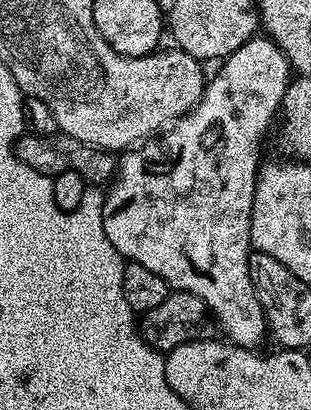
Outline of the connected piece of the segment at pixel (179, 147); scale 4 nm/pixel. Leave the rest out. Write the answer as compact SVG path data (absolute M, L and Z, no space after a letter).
M256 36L248 40L245 44L241 44L241 48L237 48L237 52L233 52L228 58L222 59L219 71L215 75L210 75L209 81L204 85L203 96L199 99L199 102L194 108L192 108L188 114L183 115L182 118L178 119L168 129L166 132L160 133L158 137L154 140L147 140L142 143L138 148L132 148L122 155L117 162L117 173L110 183L109 189L106 191L105 197L103 199L103 223L105 224L105 236L109 236L109 244L113 244L113 248L117 248L117 252L125 259L127 262L136 262L141 264L145 268L149 268L149 272L157 272L157 276L161 276L161 280L165 280L168 286L171 287L172 291L183 290L187 294L192 294L197 296L201 301L203 301L207 309L211 311L218 329L220 331L224 330L228 334L230 341L236 346L244 346L247 350L255 350L263 342L263 337L266 339L268 337L269 331L267 329L267 321L265 320L265 312L261 308L261 300L257 300L257 292L253 288L253 280L249 280L249 260L247 259L253 252L253 247L251 245L251 213L253 212L253 196L255 195L255 182L259 178L259 168L261 165L261 157L259 158L259 145L263 142L263 137L267 134L267 129L271 126L271 121L276 121L277 115L280 113L281 107L283 105L283 97L287 91L288 86L291 85L293 81L293 71L291 69L291 61L285 56L285 52L281 52L281 48L277 48L277 44L266 36Z

